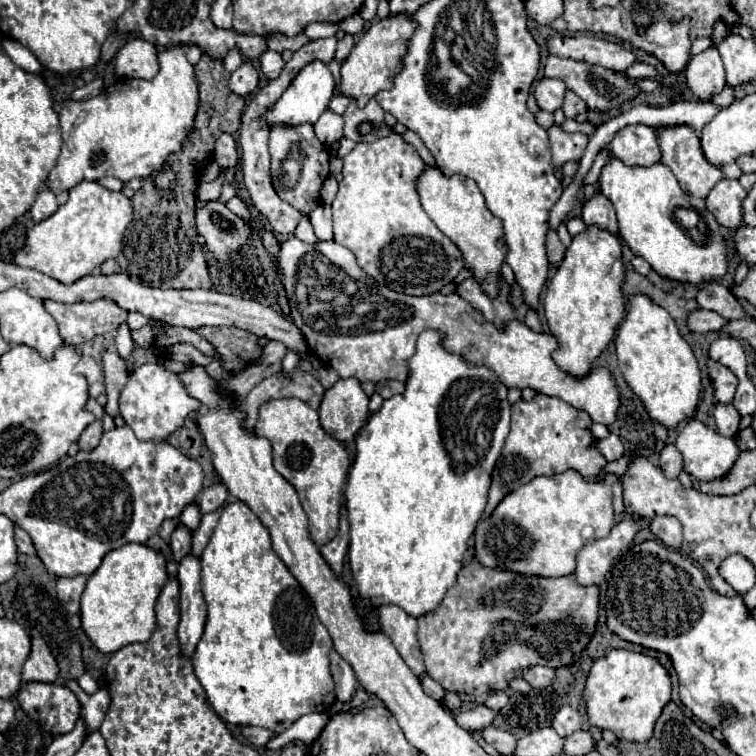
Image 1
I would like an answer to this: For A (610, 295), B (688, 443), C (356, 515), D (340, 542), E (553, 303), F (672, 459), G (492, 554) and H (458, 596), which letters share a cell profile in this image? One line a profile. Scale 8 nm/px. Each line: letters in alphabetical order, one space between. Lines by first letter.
A E
B
C
D
F
G
H

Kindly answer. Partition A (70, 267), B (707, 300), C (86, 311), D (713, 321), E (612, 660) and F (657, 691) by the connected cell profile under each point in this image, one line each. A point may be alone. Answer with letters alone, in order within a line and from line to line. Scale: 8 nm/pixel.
A
B
C
D
E F

